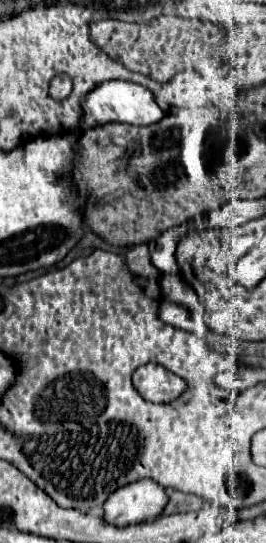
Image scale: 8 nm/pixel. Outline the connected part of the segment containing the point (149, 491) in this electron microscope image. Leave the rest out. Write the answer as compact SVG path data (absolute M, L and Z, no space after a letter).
M151 479L135 481L109 495L105 501L105 517L113 525L131 525L139 521L151 521L163 513L167 505L167 493Z

